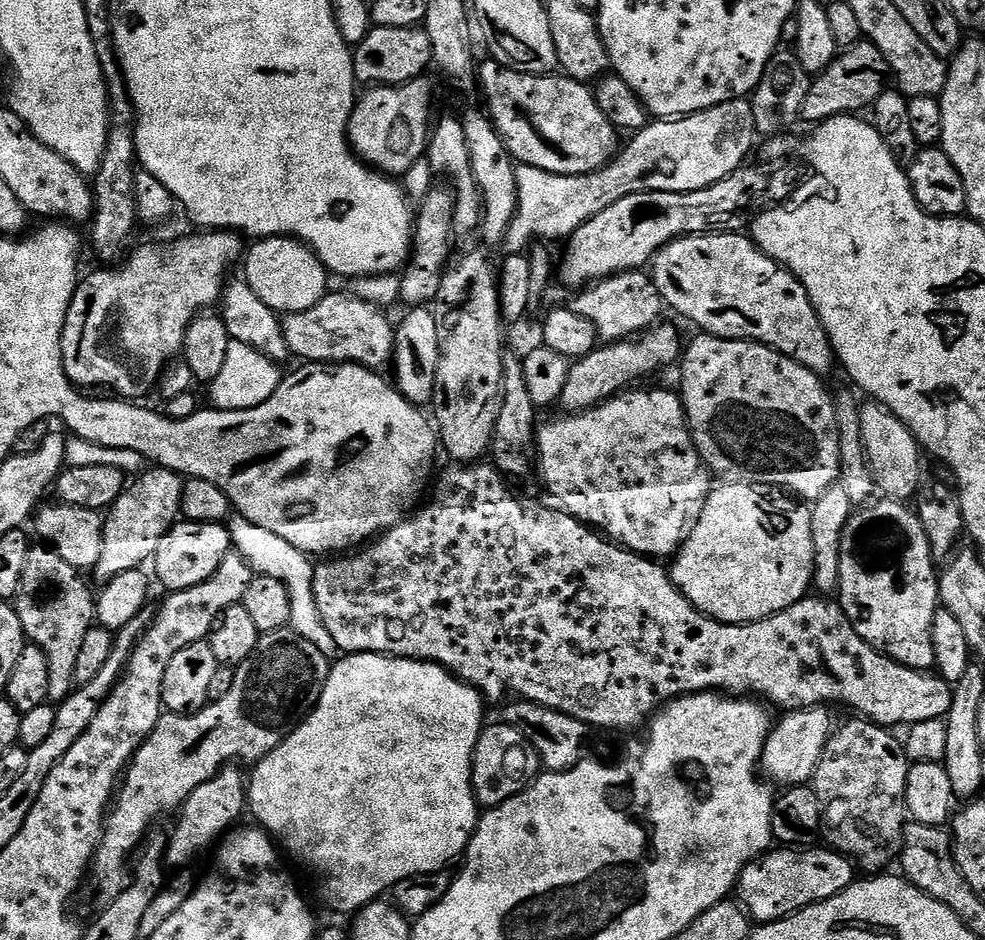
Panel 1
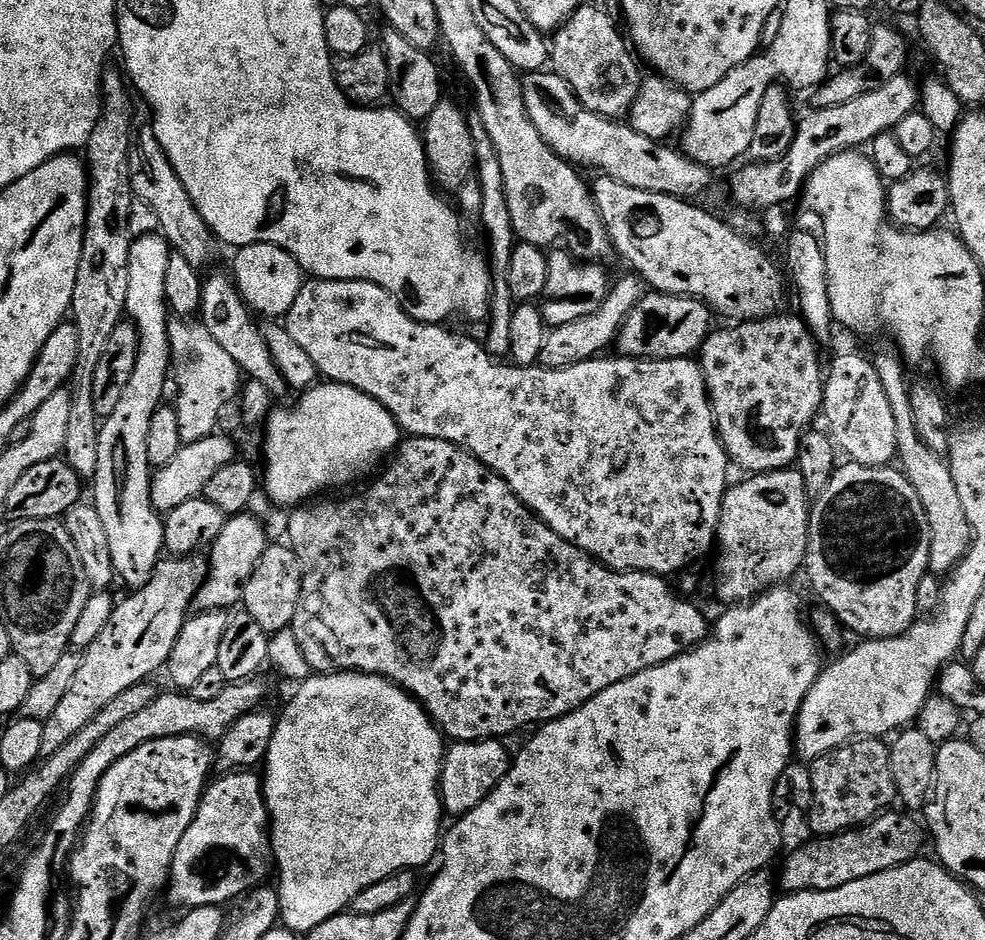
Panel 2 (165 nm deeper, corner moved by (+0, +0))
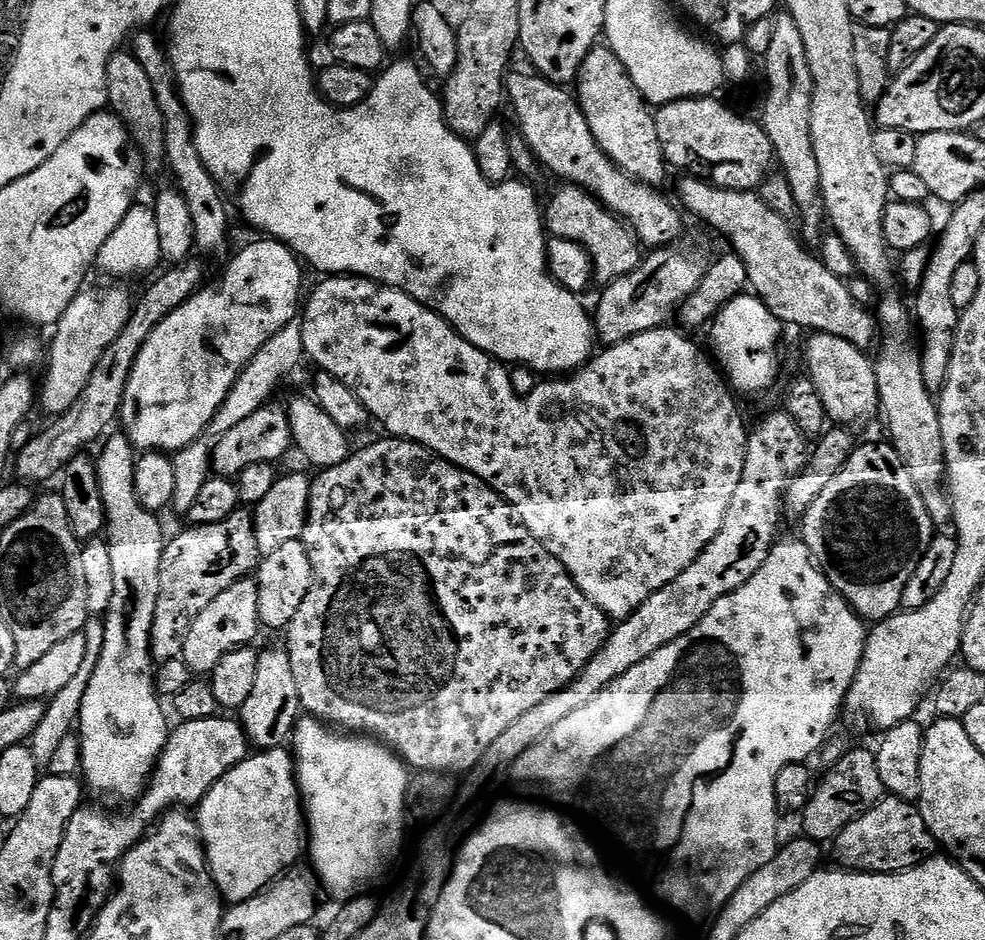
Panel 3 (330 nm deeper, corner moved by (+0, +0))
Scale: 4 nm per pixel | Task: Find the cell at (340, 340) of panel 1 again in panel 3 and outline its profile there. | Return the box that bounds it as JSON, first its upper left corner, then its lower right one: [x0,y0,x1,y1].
[298,274,749,622]

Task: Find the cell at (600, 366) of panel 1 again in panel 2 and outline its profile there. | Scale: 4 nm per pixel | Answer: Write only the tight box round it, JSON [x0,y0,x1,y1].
[619,295,714,360]

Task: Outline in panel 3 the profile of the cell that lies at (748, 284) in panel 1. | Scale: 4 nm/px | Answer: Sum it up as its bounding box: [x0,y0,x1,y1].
[504,71,682,250]

